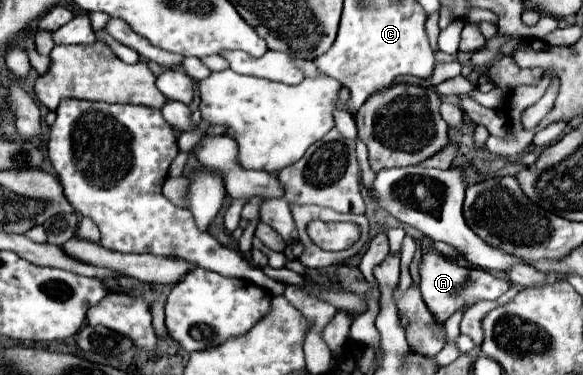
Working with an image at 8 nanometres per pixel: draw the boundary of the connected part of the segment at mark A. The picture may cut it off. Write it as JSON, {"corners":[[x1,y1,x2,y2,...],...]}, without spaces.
{"corners":[[425,252,421,256,419,274,421,274,423,300,439,322,445,322,461,306,473,306,479,300,497,300,511,286,505,278,497,278,481,268,459,266,459,264,455,264,455,260,445,260,445,256,441,256,439,252]]}

